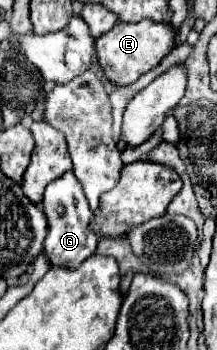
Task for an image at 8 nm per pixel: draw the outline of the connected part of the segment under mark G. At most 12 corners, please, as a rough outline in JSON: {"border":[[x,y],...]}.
{"border":[[67,171],[47,185],[45,253],[79,267],[99,237],[83,185]]}

